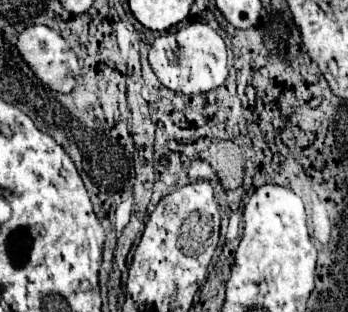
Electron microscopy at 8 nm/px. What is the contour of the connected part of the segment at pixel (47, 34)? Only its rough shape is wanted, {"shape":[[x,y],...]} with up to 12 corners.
{"shape":[[48,26],[26,28],[18,50],[56,92],[70,92],[78,60]]}

